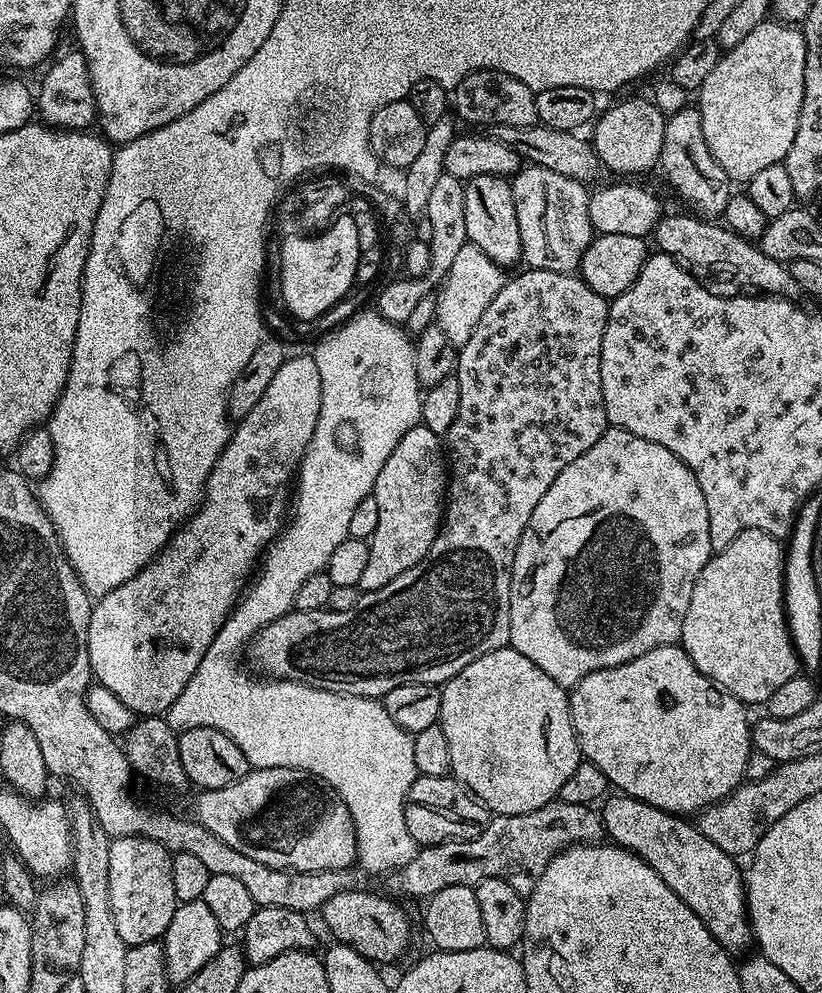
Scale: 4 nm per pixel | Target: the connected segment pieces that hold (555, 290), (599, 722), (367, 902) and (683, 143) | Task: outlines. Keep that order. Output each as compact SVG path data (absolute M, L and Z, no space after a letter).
M528 268L523 270L516 277L505 279L502 290L498 290L498 294L494 294L494 302L490 302L490 306L486 306L486 310L482 313L482 318L478 318L478 326L474 326L474 334L470 334L470 338L465 344L459 345L458 355L456 358L456 370L454 375L458 378L458 414L454 418L454 422L450 426L450 430L446 433L446 448L450 453L450 479L446 484L446 503L444 506L444 519L440 526L440 532L434 538L434 546L430 546L430 550L426 554L426 558L422 558L422 562L418 562L414 566L410 566L410 570L406 570L406 574L398 574L398 578L394 578L394 582L389 582L387 586L382 586L382 590L374 590L373 592L365 592L358 598L358 606L354 606L354 610L342 610L341 612L330 612L327 608L319 608L318 610L306 610L305 612L290 611L285 616L280 616L277 620L271 620L265 624L263 628L256 631L255 636L248 641L246 645L246 660L249 660L254 667L257 668L257 673L263 674L265 677L274 680L293 680L299 684L308 684L312 688L321 688L327 692L340 692L344 696L370 696L373 698L382 698L390 690L394 690L403 684L434 684L443 686L447 680L454 674L458 674L458 670L462 670L466 666L470 666L470 662L474 662L474 658L482 658L482 654L490 654L499 648L509 647L508 639L510 638L510 586L512 585L512 567L514 566L514 554L518 550L518 542L522 538L522 534L526 530L526 526L530 522L530 514L534 514L534 506L538 506L538 502L542 502L542 494L546 494L546 490L550 490L554 478L558 478L558 474L562 474L562 470L566 470L566 466L570 466L570 462L574 462L574 458L578 458L582 454L586 454L586 450L590 450L590 446L594 446L594 442L598 442L598 438L602 438L602 434L609 428L608 415L606 414L606 406L602 398L602 382L600 381L600 355L602 354L602 334L606 330L606 322L608 321L608 305L610 301L602 294L594 294L594 290L590 290L590 286L586 286L586 282L580 279L579 275L570 272L555 272L554 270L542 270L541 268Z
M679 643L650 650L622 666L586 674L571 689L570 699L581 757L598 766L617 793L658 806L658 810L699 814L745 783L746 758L754 751L749 709L700 673Z
M353 890L334 894L330 902L326 902L318 910L318 916L324 919L333 941L358 950L368 960L385 966L396 960L408 948L408 916L392 900L384 896L375 896L372 892Z
M687 106L669 115L664 122L662 154L658 165L668 184L689 204L691 211L701 218L720 218L726 210L730 195L730 181L726 170L718 166L706 138L702 135L702 114L699 107Z

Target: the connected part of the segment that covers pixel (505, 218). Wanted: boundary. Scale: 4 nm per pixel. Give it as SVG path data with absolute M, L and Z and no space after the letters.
M482 174L472 177L464 186L466 194L466 234L468 243L478 246L495 264L509 266L522 260L522 234L518 230L518 214L514 210L511 183L505 177Z

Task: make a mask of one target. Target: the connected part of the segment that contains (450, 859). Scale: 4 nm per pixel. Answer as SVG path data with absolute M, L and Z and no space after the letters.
M553 802L538 810L530 810L530 814L496 816L489 819L484 833L477 836L475 840L451 840L445 844L430 844L421 847L414 859L406 862L406 866L399 869L400 888L408 896L427 898L438 894L438 890L446 890L446 886L462 886L463 884L475 886L478 882L482 882L482 878L502 878L510 882L514 890L527 894L532 891L532 887L536 885L536 879L543 874L546 866L550 866L552 859L564 848L592 846L603 841L605 836L601 813L587 804Z

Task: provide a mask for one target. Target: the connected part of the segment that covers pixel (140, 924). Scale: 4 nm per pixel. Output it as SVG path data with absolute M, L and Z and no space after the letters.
M115 838L110 846L110 906L114 910L114 922L118 935L126 945L159 941L174 918L178 901L174 894L174 882L170 874L171 855L158 842L146 838Z

